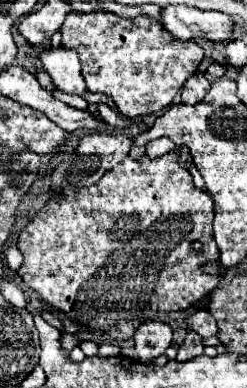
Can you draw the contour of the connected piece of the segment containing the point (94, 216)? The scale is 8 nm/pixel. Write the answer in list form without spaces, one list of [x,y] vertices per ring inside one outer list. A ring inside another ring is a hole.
[[[175,147],[173,151],[165,153],[163,157],[157,157],[157,159],[149,159],[147,155],[139,157],[139,159],[131,159],[131,157],[125,157],[121,163],[117,163],[113,169],[109,169],[97,183],[89,185],[89,187],[81,187],[77,191],[77,199],[75,201],[67,201],[63,199],[61,203],[49,203],[49,205],[43,205],[37,215],[23,227],[21,235],[19,235],[19,241],[17,241],[17,247],[21,249],[25,261],[19,269],[19,277],[31,287],[37,291],[37,295],[41,295],[51,307],[63,311],[71,321],[75,321],[77,325],[83,327],[83,331],[79,333],[85,341],[93,341],[97,345],[103,345],[103,343],[111,343],[113,339],[131,339],[133,337],[133,331],[145,323],[145,319],[151,319],[153,315],[161,315],[161,313],[171,313],[171,311],[183,311],[187,309],[191,303],[195,303],[197,299],[201,299],[203,295],[209,295],[223,279],[223,275],[227,273],[225,267],[221,267],[221,275],[209,275],[201,269],[201,265],[205,265],[207,261],[215,261],[219,259],[219,249],[217,249],[217,243],[213,239],[213,201],[207,193],[199,191],[195,185],[193,185],[193,177],[189,173],[193,161],[187,159],[187,161],[179,161],[179,149],[181,147]],[[199,241],[203,247],[201,247],[201,253],[197,253],[193,249],[193,243]]]

